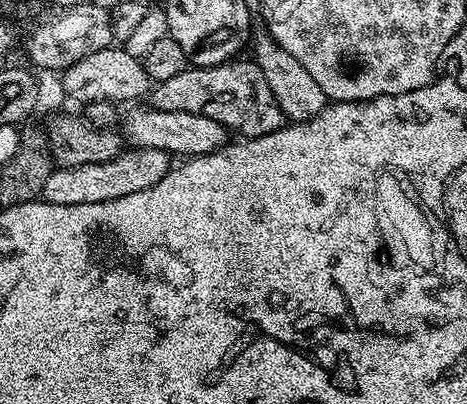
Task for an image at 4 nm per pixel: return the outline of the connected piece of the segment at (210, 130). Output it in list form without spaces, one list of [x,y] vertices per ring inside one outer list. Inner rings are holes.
[[[151,105],[130,106],[129,112],[124,112],[119,123],[119,131],[126,144],[134,148],[146,147],[166,151],[171,157],[196,157],[211,155],[221,150],[230,142],[231,133],[219,121],[211,121],[211,117],[203,117],[199,113],[179,113],[178,111],[160,111]]]

